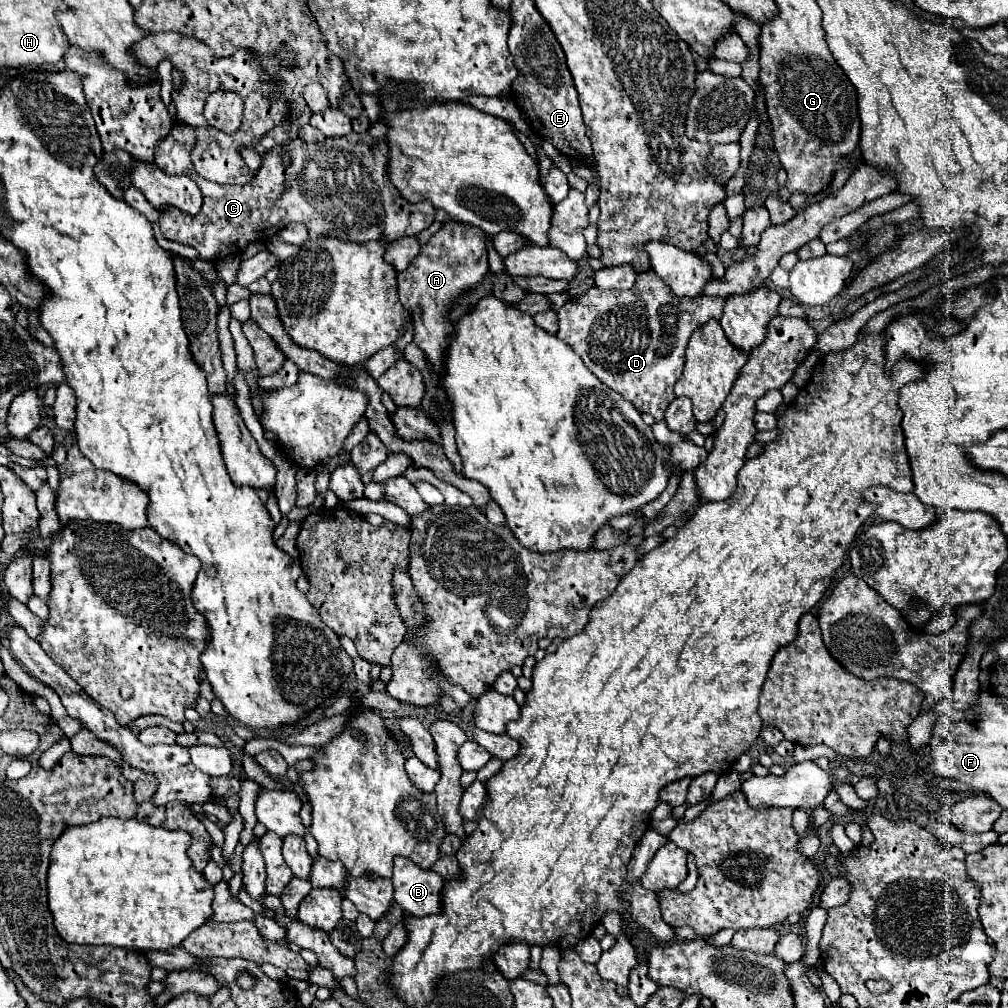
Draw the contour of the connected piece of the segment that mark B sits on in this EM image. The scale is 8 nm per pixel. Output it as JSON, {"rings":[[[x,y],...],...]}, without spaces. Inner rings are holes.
{"rings":[[[395,857],[391,881],[395,889],[393,899],[403,907],[405,913],[423,917],[441,909],[443,877],[433,869],[417,869],[413,861]]]}

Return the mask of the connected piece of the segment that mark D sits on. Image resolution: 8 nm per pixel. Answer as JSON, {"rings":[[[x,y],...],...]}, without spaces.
{"rings":[[[645,271],[637,277],[637,283],[629,291],[617,289],[597,289],[595,285],[587,289],[581,297],[569,299],[559,311],[559,331],[557,337],[565,341],[583,359],[585,367],[599,377],[605,385],[619,391],[629,399],[641,413],[651,413],[655,421],[661,421],[665,409],[675,399],[673,387],[683,373],[685,347],[691,333],[707,323],[709,319],[719,319],[725,299],[721,297],[677,297],[653,271]]]}

